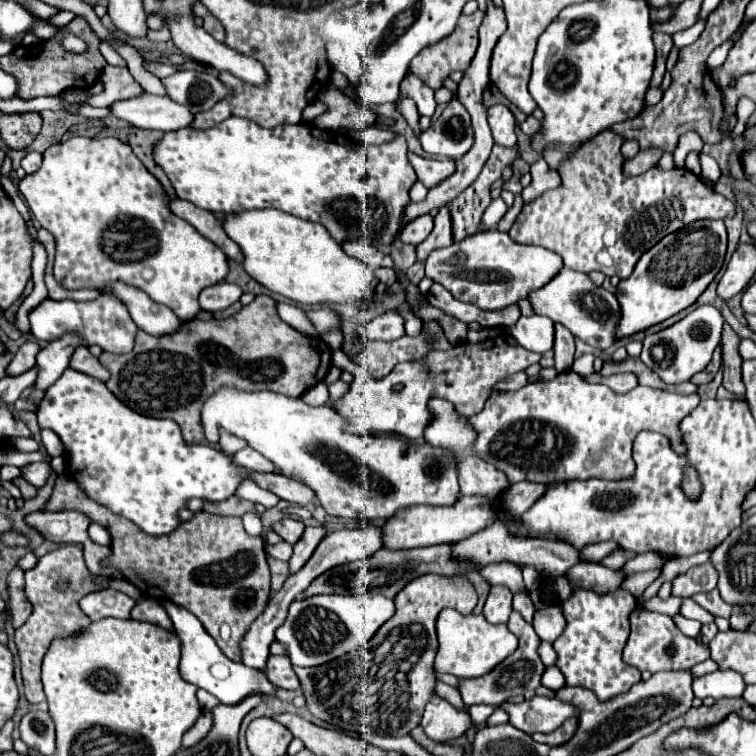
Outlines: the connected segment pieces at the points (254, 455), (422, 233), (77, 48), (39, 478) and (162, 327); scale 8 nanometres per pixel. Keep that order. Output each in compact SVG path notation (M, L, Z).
M245 447L241 451L237 451L233 455L233 461L241 467L247 467L247 469L253 469L253 471L265 471L265 473L275 473L279 471L269 459L261 457L257 451L253 451L251 447Z
M419 215L417 219L409 221L403 229L399 239L403 243L411 243L411 245L419 245L433 229L433 217L431 215Z
M63 35L61 45L63 45L67 51L73 51L73 53L81 53L81 51L85 51L85 47L87 47L87 45L85 45L79 37L75 37L75 35Z
M27 463L25 467L21 467L23 479L25 479L25 481L29 481L31 485L35 485L35 487L45 485L49 471L51 471L51 467L49 467L49 465L45 465L45 463Z
M111 283L107 291L117 295L127 305L133 321L141 331L149 335L171 335L173 331L181 329L183 321L177 319L169 307L149 299L149 295L145 295L141 289L129 287L125 283Z

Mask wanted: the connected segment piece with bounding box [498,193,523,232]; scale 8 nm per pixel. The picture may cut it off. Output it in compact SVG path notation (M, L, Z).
M521 193L515 195L515 203L508 209L506 214L500 220L498 230L501 232L508 232L512 227L517 215L521 212L523 207L523 199L521 199Z

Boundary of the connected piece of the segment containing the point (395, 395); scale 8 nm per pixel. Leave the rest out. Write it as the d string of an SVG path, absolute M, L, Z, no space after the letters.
M501 333L483 343L461 343L449 351L431 351L421 361L409 361L397 365L387 377L373 379L367 371L353 363L341 350L332 352L332 365L355 375L347 395L335 403L335 411L349 421L347 431L357 435L369 435L373 431L393 431L407 439L421 439L427 423L433 421L429 401L439 397L455 405L455 411L463 417L477 415L493 387L505 377L525 371L529 365L539 363L541 353L527 351L509 333Z

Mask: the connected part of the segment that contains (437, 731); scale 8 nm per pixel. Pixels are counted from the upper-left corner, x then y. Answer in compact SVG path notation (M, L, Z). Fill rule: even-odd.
M429 701L427 711L421 719L421 727L425 735L433 741L447 741L463 735L471 725L467 711L457 711L447 701Z

